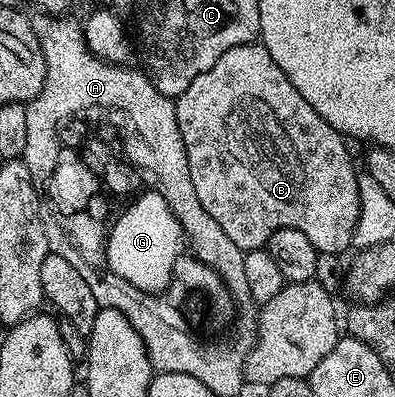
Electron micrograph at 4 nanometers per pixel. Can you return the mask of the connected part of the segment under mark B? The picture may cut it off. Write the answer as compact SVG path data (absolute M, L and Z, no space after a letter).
M260 44L232 46L227 52L223 52L223 56L219 56L219 60L215 60L215 64L211 64L207 72L191 80L187 92L176 98L175 109L179 132L183 136L183 144L187 152L187 164L191 168L191 184L195 184L195 194L199 196L199 202L203 204L203 208L207 208L215 224L219 224L219 228L223 228L223 232L227 232L229 239L234 244L239 244L241 250L260 251L268 243L274 230L283 228L295 228L303 232L303 236L311 240L318 254L344 255L345 249L353 246L355 224L359 220L359 184L357 183L359 170L353 167L353 158L345 147L346 139L338 130L331 128L331 124L327 124L327 120L323 120L323 116L319 116L319 112L315 112L315 108L311 108L311 104L307 104L307 100L303 100L299 92L295 92L295 84L291 84L283 68L279 68L279 64L271 60L271 52L267 52L265 46Z

